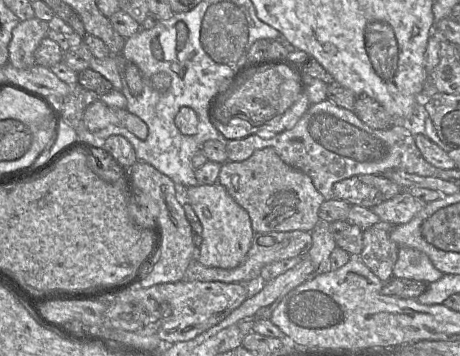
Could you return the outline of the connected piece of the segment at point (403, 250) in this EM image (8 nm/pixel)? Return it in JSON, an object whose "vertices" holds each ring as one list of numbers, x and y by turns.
{"vertices":[[399,247,393,276,433,283,441,279,444,274,433,265,424,252,414,248]]}

